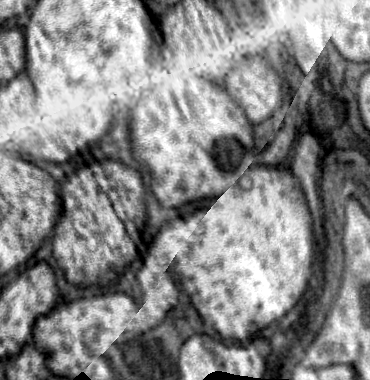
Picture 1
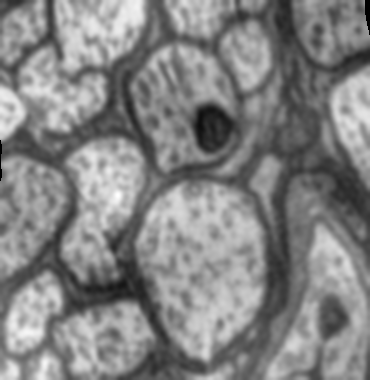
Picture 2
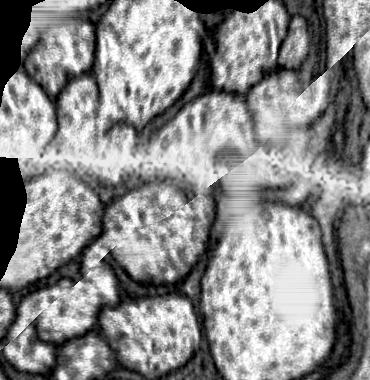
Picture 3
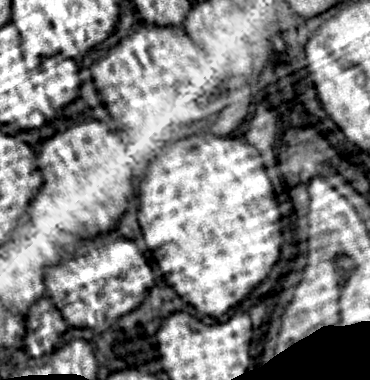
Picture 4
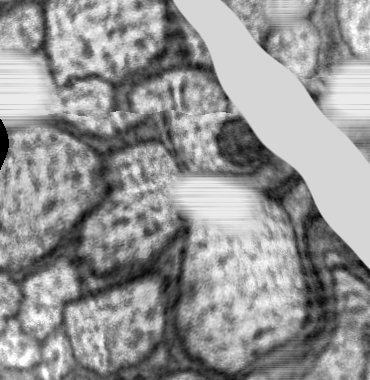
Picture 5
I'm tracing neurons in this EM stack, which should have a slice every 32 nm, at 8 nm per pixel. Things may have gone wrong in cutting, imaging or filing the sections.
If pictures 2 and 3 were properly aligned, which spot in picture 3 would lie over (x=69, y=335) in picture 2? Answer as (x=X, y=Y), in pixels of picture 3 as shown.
(x=123, y=325)

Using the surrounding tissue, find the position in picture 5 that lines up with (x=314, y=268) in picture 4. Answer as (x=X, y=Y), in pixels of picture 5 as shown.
(x=343, y=334)

